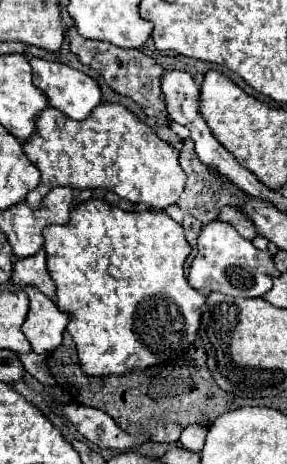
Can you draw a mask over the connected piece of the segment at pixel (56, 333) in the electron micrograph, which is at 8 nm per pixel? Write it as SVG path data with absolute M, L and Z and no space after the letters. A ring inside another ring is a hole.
M28 288L28 298L30 298L30 312L22 326L22 332L36 354L48 354L62 344L68 314L60 312L58 306L40 290Z

